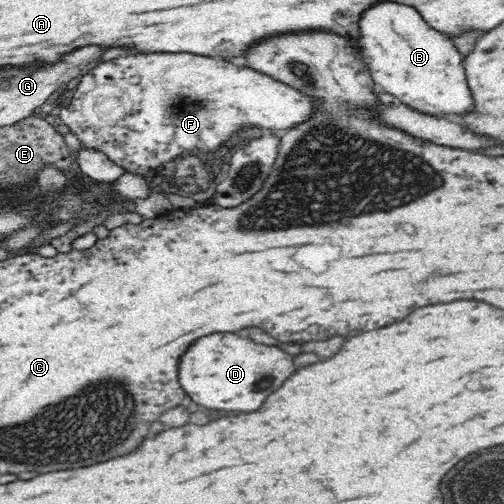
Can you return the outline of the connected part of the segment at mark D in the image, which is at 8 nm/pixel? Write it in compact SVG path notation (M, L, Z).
M210 334L194 340L178 362L178 382L186 396L210 410L254 412L262 406L266 396L282 386L294 372L292 354L278 346L256 344L236 334Z

